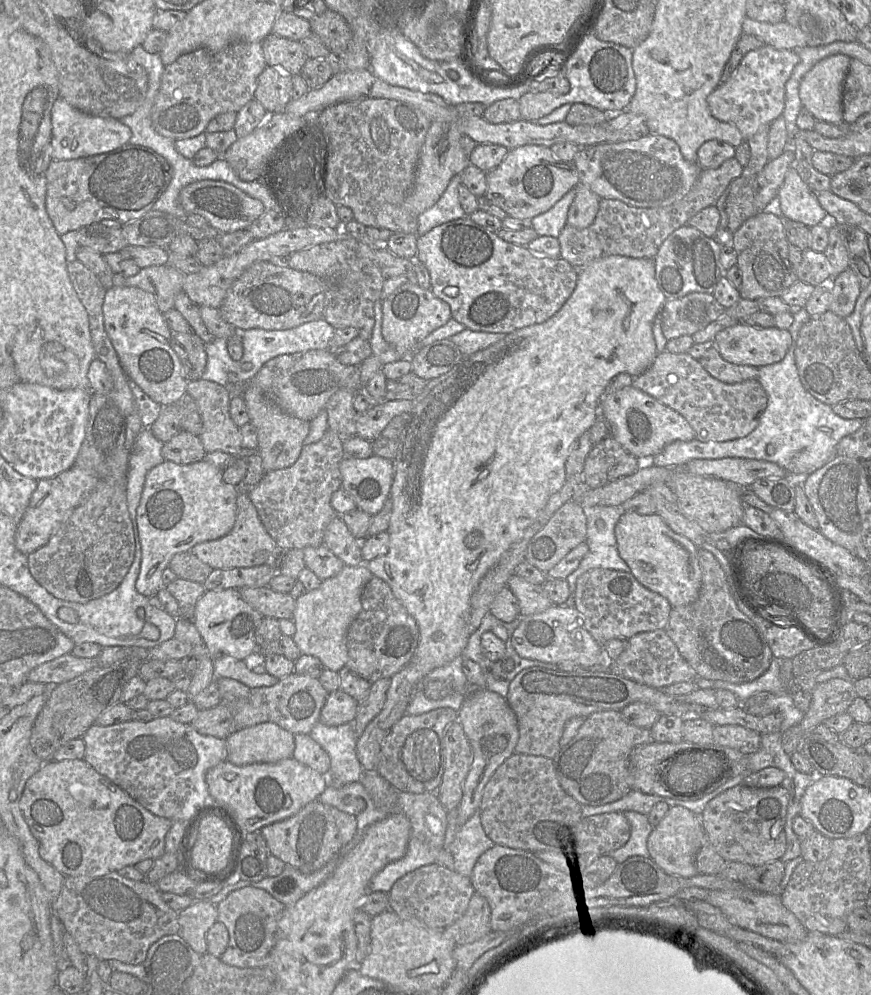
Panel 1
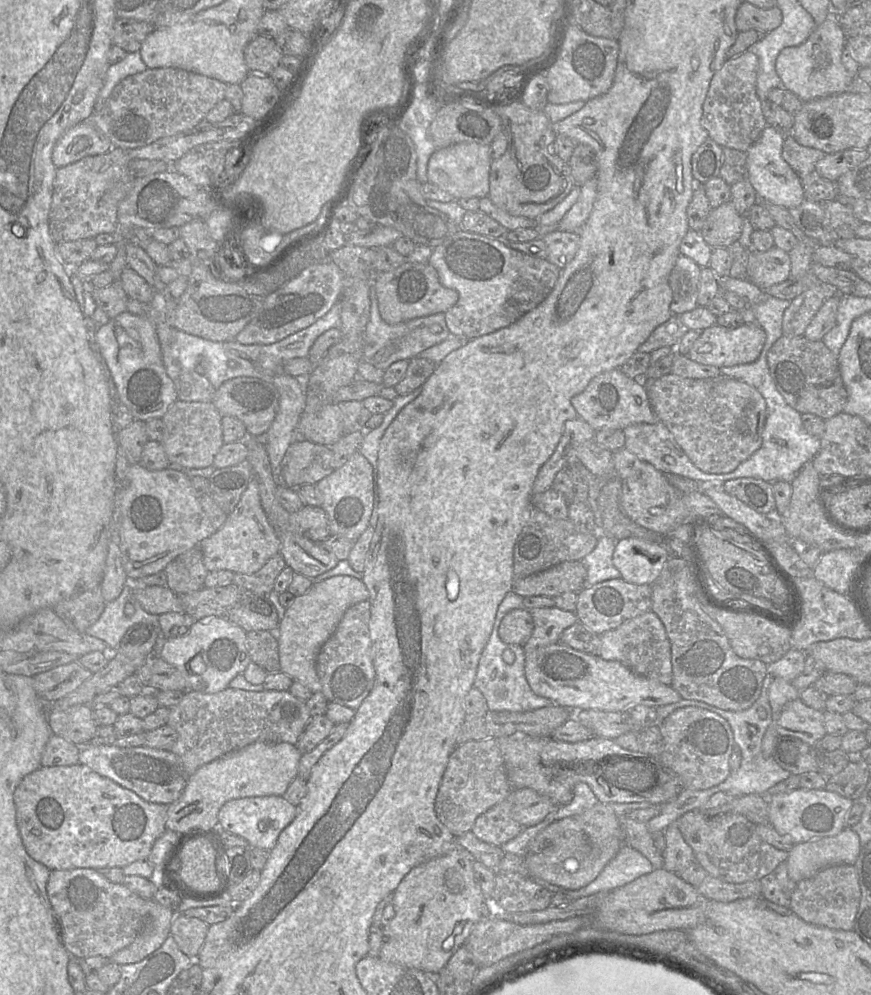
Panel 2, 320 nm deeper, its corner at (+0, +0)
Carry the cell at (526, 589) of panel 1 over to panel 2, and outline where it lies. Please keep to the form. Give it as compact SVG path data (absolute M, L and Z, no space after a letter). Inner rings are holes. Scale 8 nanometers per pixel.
M556 606L528 611L533 618L534 627L530 638L523 645L525 656L537 648L559 642L562 632L578 622L576 612L561 610Z

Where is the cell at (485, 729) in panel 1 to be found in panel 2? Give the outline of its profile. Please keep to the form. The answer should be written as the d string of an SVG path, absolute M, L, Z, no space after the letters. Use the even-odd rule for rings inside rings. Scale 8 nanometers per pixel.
M465 848L432 858L413 867L395 890L392 900L394 915L382 923L383 945L378 955L384 961L419 969L427 974L437 974L452 955L465 945L475 923L482 917L485 896L475 879L474 858Z

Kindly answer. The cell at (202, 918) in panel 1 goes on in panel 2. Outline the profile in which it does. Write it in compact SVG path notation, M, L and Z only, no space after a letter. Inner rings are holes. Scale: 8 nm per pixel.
M176 914L170 928L170 935L173 936L180 950L189 957L198 958L209 926L196 917L187 917Z

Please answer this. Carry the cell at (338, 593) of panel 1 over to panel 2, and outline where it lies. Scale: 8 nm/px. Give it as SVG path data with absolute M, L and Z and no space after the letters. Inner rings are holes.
M347 575L334 576L314 583L305 594L295 597L279 623L280 671L294 681L299 681L312 693L321 691L322 684L316 672L316 660L321 647L335 632L347 609L368 600L369 597L370 593L364 582Z

